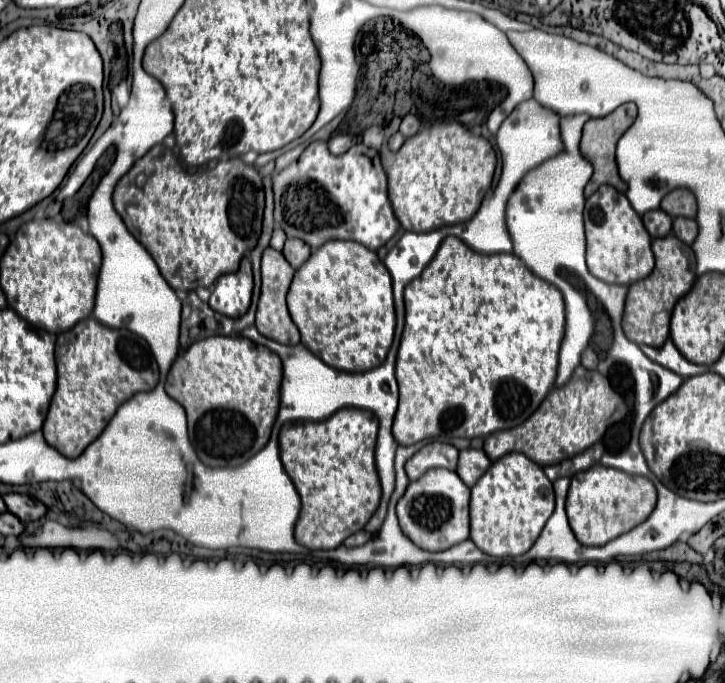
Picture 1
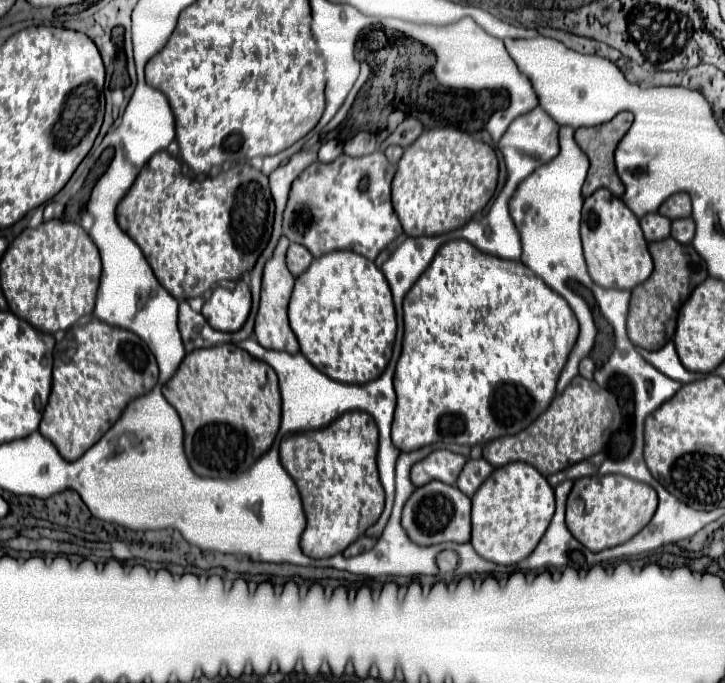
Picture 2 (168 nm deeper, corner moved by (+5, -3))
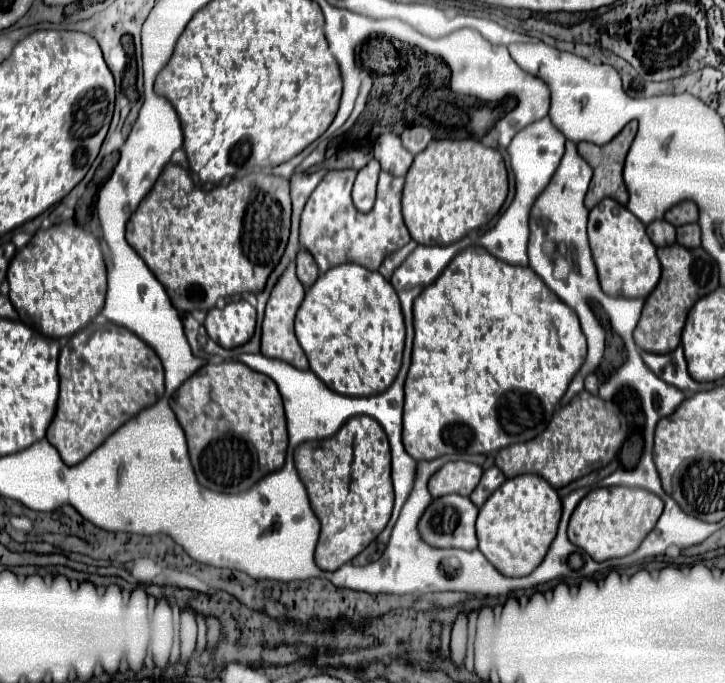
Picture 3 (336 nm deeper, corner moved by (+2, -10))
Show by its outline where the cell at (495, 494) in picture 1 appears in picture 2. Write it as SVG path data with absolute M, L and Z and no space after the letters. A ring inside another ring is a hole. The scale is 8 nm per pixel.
M514 461L496 467L492 475L472 495L472 547L480 557L498 563L514 565L526 559L540 537L546 533L554 515L554 491L532 465Z

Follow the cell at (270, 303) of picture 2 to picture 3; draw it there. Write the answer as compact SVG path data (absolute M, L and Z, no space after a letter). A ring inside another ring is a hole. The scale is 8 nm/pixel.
M289 264L287 270L283 272L283 276L277 280L267 308L265 308L265 320L263 320L263 336L261 336L261 354L267 358L277 358L283 362L289 362L291 366L299 368L299 370L309 370L309 362L307 356L303 352L303 348L299 346L297 338L295 338L295 330L293 330L293 322L295 322L295 314L301 306L305 298L305 288L299 282L299 278L295 276L295 264Z

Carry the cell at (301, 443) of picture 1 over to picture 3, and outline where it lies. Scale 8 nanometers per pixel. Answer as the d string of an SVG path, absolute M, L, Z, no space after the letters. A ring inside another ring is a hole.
M353 416L335 436L301 444L295 450L295 464L321 522L315 562L323 570L337 570L363 552L391 518L393 484L387 434L371 416Z

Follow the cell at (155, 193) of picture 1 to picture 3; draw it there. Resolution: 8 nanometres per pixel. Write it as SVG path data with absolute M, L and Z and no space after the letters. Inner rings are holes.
M167 164L153 190L127 222L127 242L145 260L155 278L165 286L179 312L211 310L219 298L243 292L261 292L269 274L279 264L291 228L291 184L289 178L273 174L247 174L229 186L207 192L193 184L189 172L177 164Z

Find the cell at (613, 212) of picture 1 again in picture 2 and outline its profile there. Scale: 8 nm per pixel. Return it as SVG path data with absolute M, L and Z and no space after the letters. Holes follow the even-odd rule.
M598 189L594 195L584 199L582 245L588 273L596 285L634 289L652 273L652 257L648 253L648 245L636 215L626 207L622 199L614 197L608 189Z

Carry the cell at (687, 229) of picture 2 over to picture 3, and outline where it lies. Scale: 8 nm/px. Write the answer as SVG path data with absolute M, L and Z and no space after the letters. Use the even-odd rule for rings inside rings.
M683 224L677 228L677 242L687 248L701 246L701 230L699 224Z

